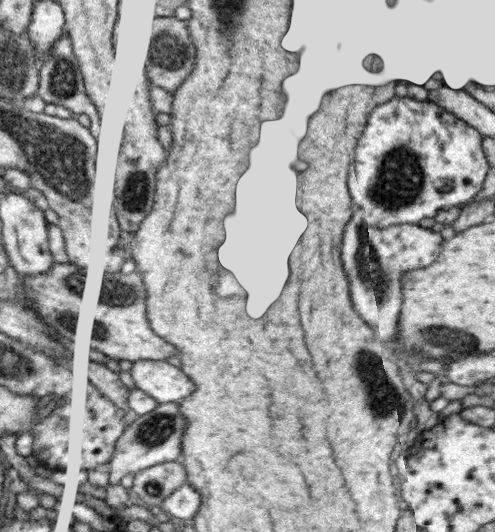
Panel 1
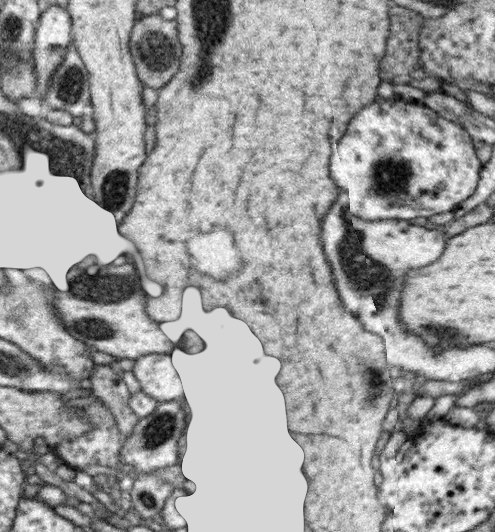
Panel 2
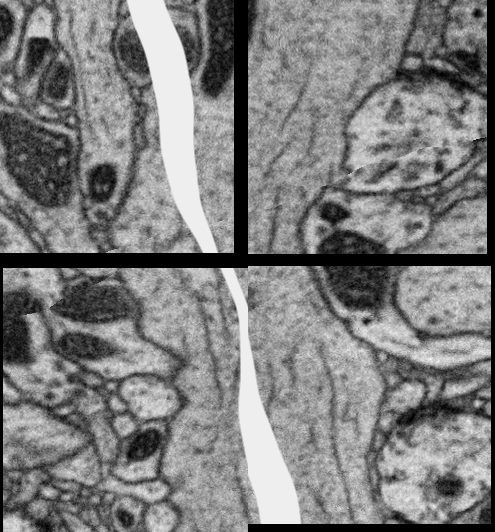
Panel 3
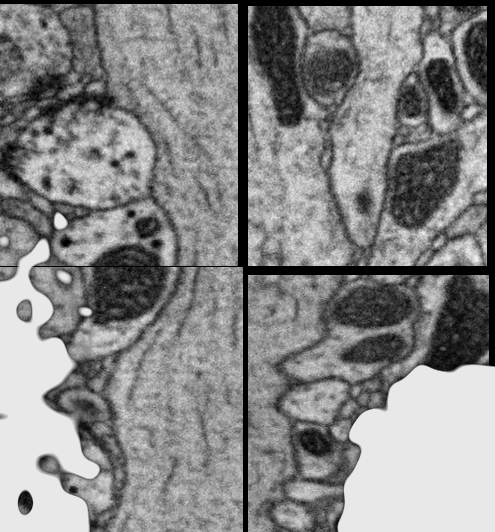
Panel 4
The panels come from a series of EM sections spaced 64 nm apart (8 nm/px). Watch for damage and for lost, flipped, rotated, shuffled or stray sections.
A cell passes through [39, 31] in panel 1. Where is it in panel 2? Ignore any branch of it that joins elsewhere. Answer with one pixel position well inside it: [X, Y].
[53, 31]

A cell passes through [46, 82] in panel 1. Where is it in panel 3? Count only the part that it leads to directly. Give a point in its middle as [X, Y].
[56, 88]

